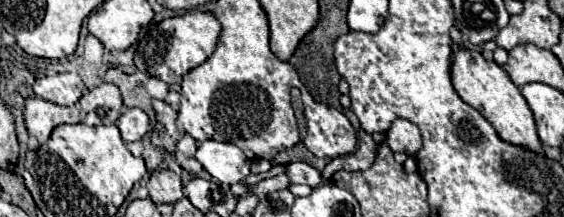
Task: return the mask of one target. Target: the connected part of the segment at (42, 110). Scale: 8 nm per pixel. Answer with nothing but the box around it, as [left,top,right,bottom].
[24,98,81,144]

